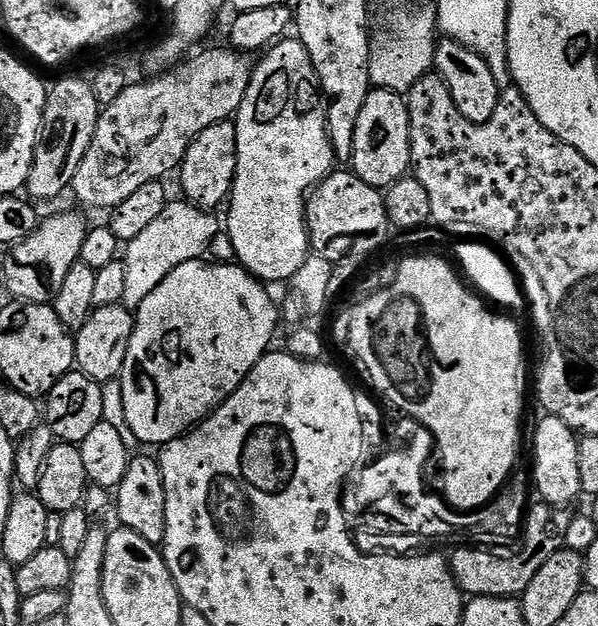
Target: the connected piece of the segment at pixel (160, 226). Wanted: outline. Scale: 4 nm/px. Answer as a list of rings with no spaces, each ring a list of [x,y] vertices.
[[[184,199],[174,200],[166,206],[163,214],[159,214],[159,218],[155,218],[155,222],[151,222],[151,226],[147,226],[147,230],[139,233],[139,238],[124,245],[123,263],[127,270],[124,307],[136,310],[143,298],[147,298],[147,294],[151,294],[151,290],[171,274],[171,270],[183,266],[183,262],[202,259],[210,251],[213,239],[219,233],[218,217],[216,220],[213,216],[216,215],[212,211],[196,208]]]

